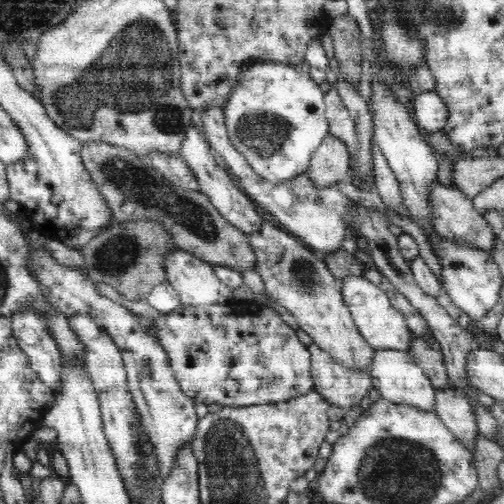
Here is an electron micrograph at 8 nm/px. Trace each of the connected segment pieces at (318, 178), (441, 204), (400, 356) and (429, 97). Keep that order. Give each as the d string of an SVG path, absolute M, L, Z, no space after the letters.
M330 134L320 143L306 172L314 187L331 187L349 177L352 161L346 146L342 139Z
M436 182L435 185L431 186L428 201L429 206L431 206L429 218L431 218L433 232L436 232L444 239L468 243L472 246L478 246L484 251L491 252L496 236L492 227L483 217L483 214L479 210L476 210L471 198L468 198L457 188L452 189L447 185Z
M378 349L372 354L371 371L373 388L376 388L382 398L390 402L404 403L420 410L435 412L436 389L426 376L421 366L414 362L410 352L392 349Z
M435 90L424 91L413 101L418 127L429 133L442 131L449 117L449 110Z

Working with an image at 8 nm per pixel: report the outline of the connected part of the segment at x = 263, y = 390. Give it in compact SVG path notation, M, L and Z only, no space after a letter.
M248 301L200 307L181 305L174 312L162 313L154 322L154 336L169 356L175 380L194 402L207 405L215 402L222 407L264 405L288 402L314 389L309 347L298 339L296 330L269 307Z

